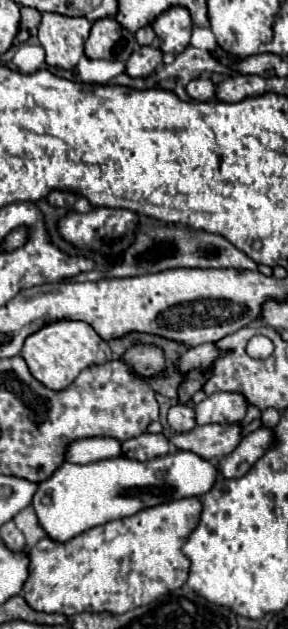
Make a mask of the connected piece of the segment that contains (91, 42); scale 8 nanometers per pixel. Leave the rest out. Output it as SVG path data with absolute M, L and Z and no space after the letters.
M101 18L93 22L91 34L85 42L85 56L99 60L125 62L135 48L135 36L117 24L113 18Z

